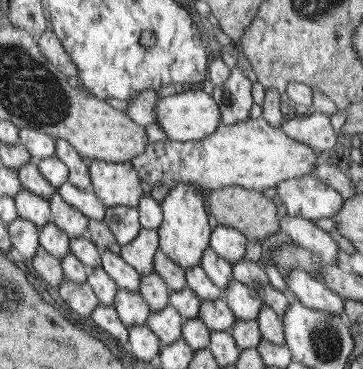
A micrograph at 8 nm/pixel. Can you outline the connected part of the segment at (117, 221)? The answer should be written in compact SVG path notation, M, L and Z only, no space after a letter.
M123 205L107 207L104 221L121 246L129 244L142 228L137 207Z

